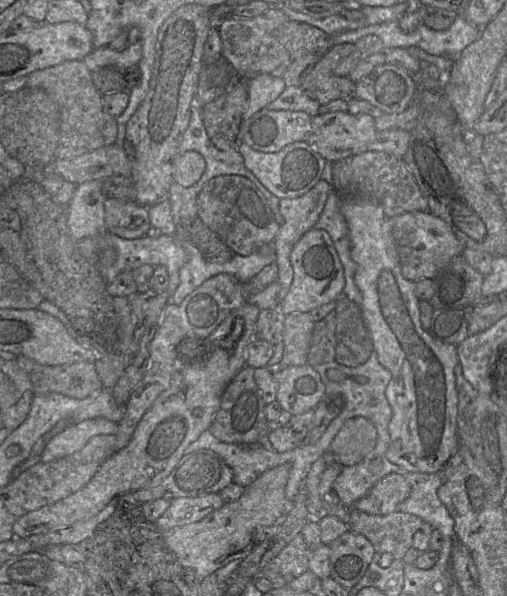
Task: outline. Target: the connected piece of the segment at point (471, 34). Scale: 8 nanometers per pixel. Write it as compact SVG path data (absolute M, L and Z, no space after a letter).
M455 17L454 22L446 29L440 31L430 30L422 24L419 29L404 33L404 36L398 36L395 41L387 41L392 45L416 44L419 48L430 55L437 57L452 57L457 55L467 45L473 42L479 34L461 17Z

